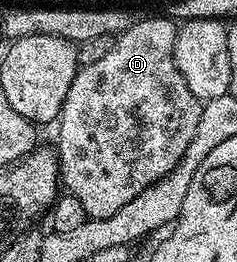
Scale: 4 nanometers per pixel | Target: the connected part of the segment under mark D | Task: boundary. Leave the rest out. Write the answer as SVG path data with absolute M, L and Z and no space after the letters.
M172 17L141 18L130 21L122 34L116 35L111 52L95 64L78 69L67 100L63 100L61 116L56 123L57 164L61 168L60 185L79 204L83 204L86 218L115 216L123 204L135 200L151 184L155 184L187 152L191 136L199 124L202 103L187 88L187 82L173 59L173 45L178 23Z

